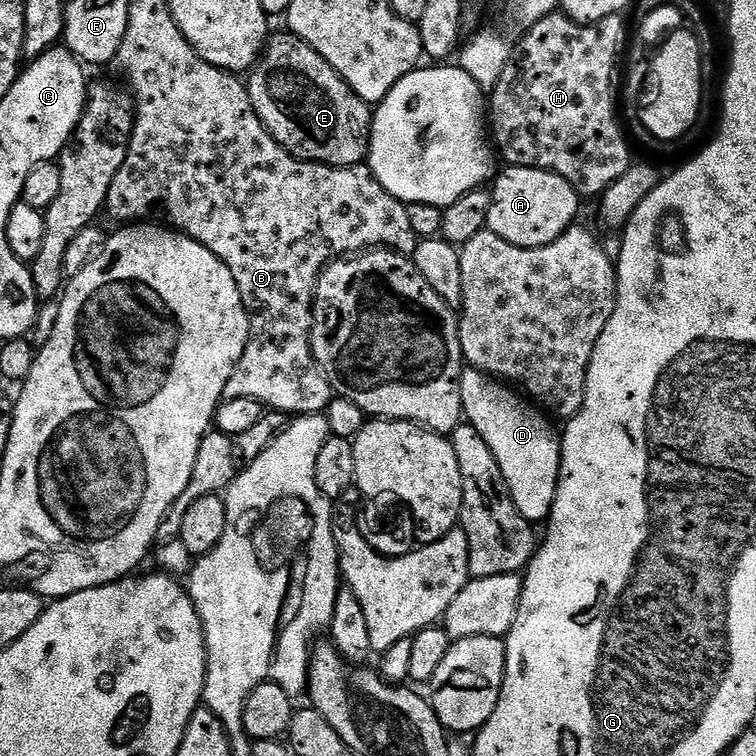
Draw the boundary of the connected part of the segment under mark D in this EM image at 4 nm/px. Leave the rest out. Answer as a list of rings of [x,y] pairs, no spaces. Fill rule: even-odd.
[[[461,372],[460,393],[467,423],[472,424],[474,430],[478,430],[482,438],[486,438],[486,446],[494,450],[494,458],[498,458],[502,478],[516,509],[529,522],[547,521],[548,515],[552,513],[556,487],[560,481],[562,436],[559,431],[552,429],[553,421],[519,391],[513,390],[499,379],[484,375],[483,372]]]

